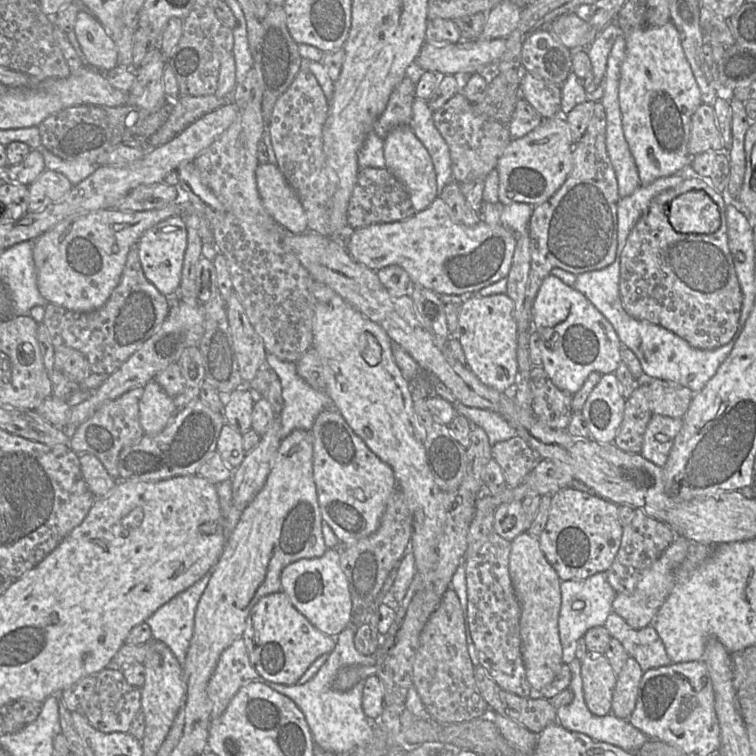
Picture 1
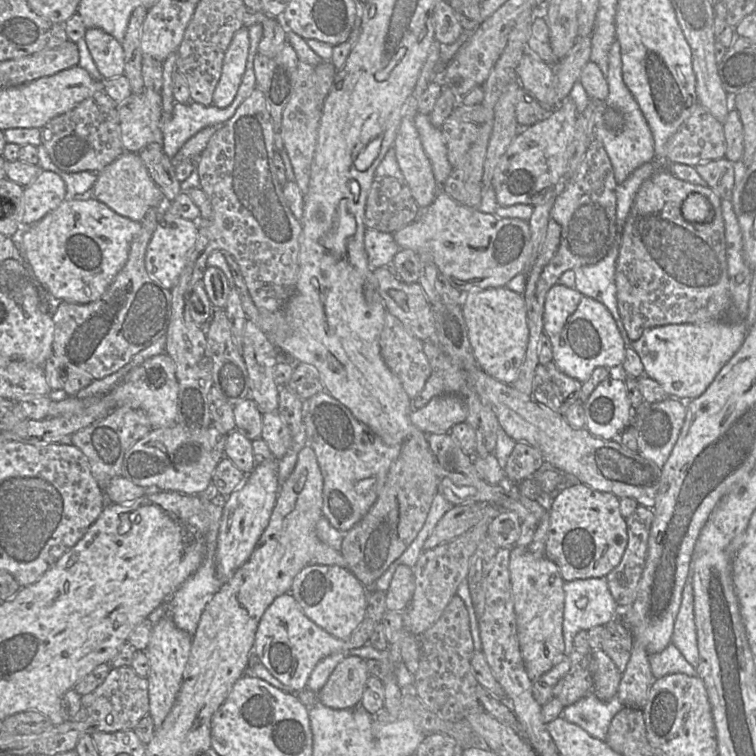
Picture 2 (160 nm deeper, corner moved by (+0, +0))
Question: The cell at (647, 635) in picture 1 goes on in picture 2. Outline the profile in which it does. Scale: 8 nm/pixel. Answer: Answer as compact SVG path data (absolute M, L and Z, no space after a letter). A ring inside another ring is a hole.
M672 641L662 651L649 654L649 662L655 678L672 673L698 676L697 669L684 658Z

